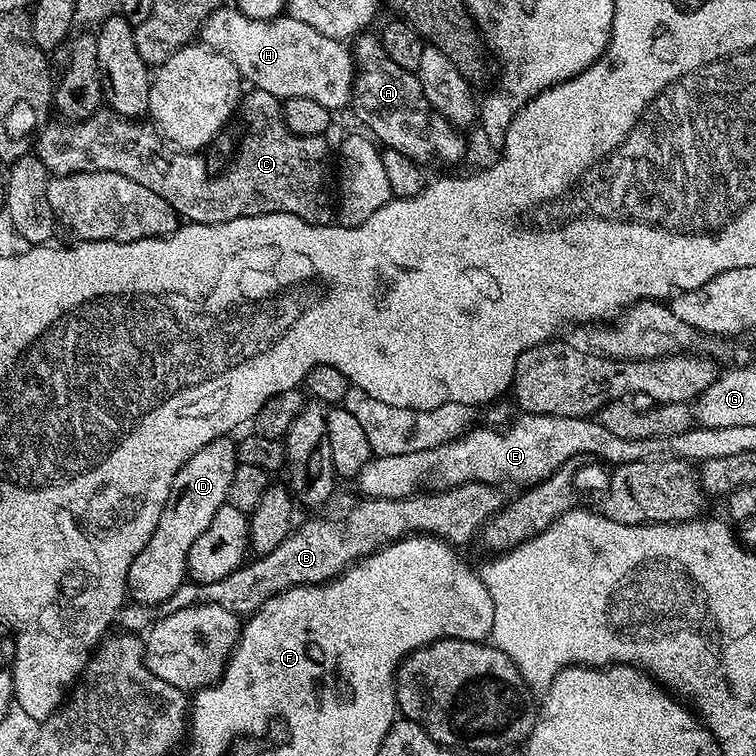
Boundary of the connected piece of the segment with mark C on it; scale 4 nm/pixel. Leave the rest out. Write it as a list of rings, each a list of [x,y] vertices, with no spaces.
[[[252,88],[243,93],[242,99],[238,105],[238,112],[244,115],[244,141],[240,144],[240,157],[232,164],[229,172],[224,172],[221,176],[208,177],[208,164],[203,160],[203,155],[193,154],[185,151],[164,152],[166,149],[166,141],[159,131],[151,123],[135,124],[132,120],[127,120],[124,116],[119,116],[116,112],[107,112],[101,110],[94,113],[88,120],[78,120],[71,125],[72,128],[68,132],[68,140],[60,140],[57,144],[44,144],[38,149],[41,157],[52,160],[64,160],[63,175],[69,176],[75,172],[117,172],[126,178],[134,178],[134,182],[146,186],[146,190],[154,190],[154,194],[158,194],[158,198],[166,198],[166,202],[170,202],[170,206],[176,212],[177,217],[183,218],[185,221],[193,224],[225,224],[226,222],[234,222],[243,216],[265,216],[271,212],[285,212],[291,216],[302,218],[308,224],[326,224],[331,225],[334,220],[334,152],[328,149],[327,139],[324,136],[299,136],[294,134],[286,126],[284,121],[284,105],[281,97],[274,94],[266,94],[266,90],[261,88]]]

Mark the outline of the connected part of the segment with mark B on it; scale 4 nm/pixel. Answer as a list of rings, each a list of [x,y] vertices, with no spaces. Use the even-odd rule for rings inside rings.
[[[470,481],[440,491],[424,490],[401,500],[361,499],[361,504],[341,516],[308,520],[301,528],[299,525],[289,532],[282,546],[270,550],[270,554],[255,557],[253,564],[241,564],[238,570],[226,574],[226,578],[218,578],[218,582],[185,582],[178,586],[178,590],[170,594],[167,611],[186,610],[195,604],[217,604],[237,614],[251,614],[272,596],[288,588],[299,588],[301,584],[324,584],[333,580],[356,561],[406,536],[423,534],[446,540],[453,546],[468,544],[477,539],[484,524],[504,507],[506,496],[500,492],[503,491],[497,485]]]

